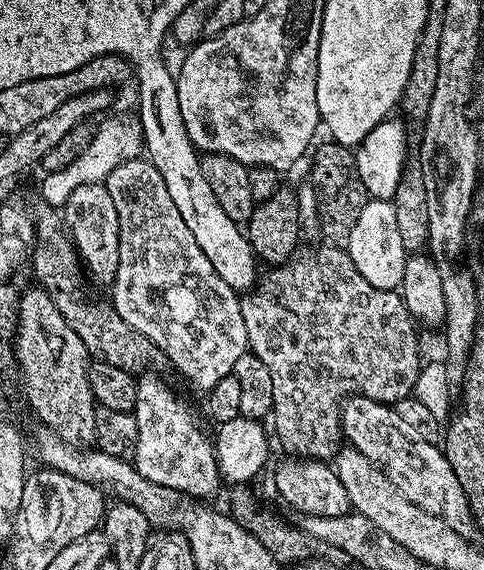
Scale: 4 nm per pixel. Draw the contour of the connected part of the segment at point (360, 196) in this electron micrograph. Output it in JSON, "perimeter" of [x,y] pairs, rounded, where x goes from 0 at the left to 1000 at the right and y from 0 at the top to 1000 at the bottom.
{"perimeter":[[[678,253],[649,263],[638,323],[653,335],[661,411],[682,428],[709,433],[721,419],[721,405],[729,405],[738,382],[746,379],[746,363],[754,363],[762,347],[754,335],[754,321],[746,321],[746,307],[738,307],[731,267],[711,254]]]}

